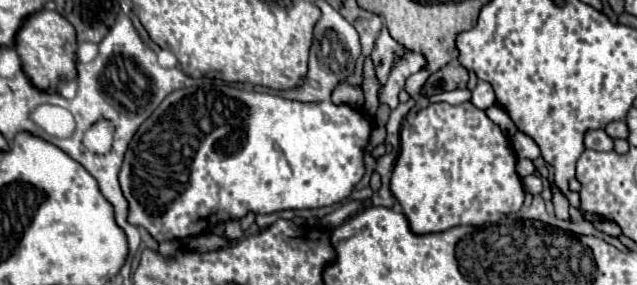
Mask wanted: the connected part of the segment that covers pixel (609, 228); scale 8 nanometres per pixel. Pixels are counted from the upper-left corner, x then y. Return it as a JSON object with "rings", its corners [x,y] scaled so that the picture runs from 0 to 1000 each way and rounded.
{"rings":[[[915,751],[922,772],[928,772],[931,786],[934,786],[934,800],[940,800],[943,814],[950,814],[950,821],[959,821],[959,828],[972,828],[975,821],[975,807],[972,807],[972,793],[969,786],[962,786],[962,779],[940,779],[940,765],[934,765],[934,758],[925,758],[925,751]]]}

